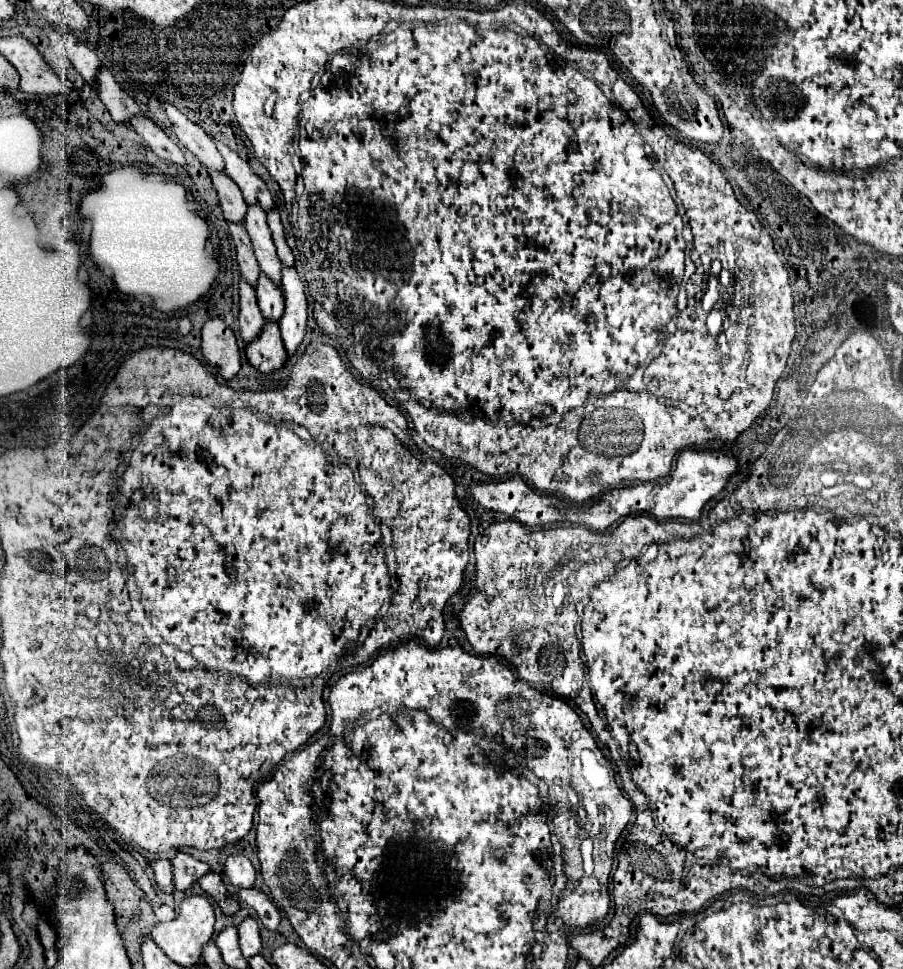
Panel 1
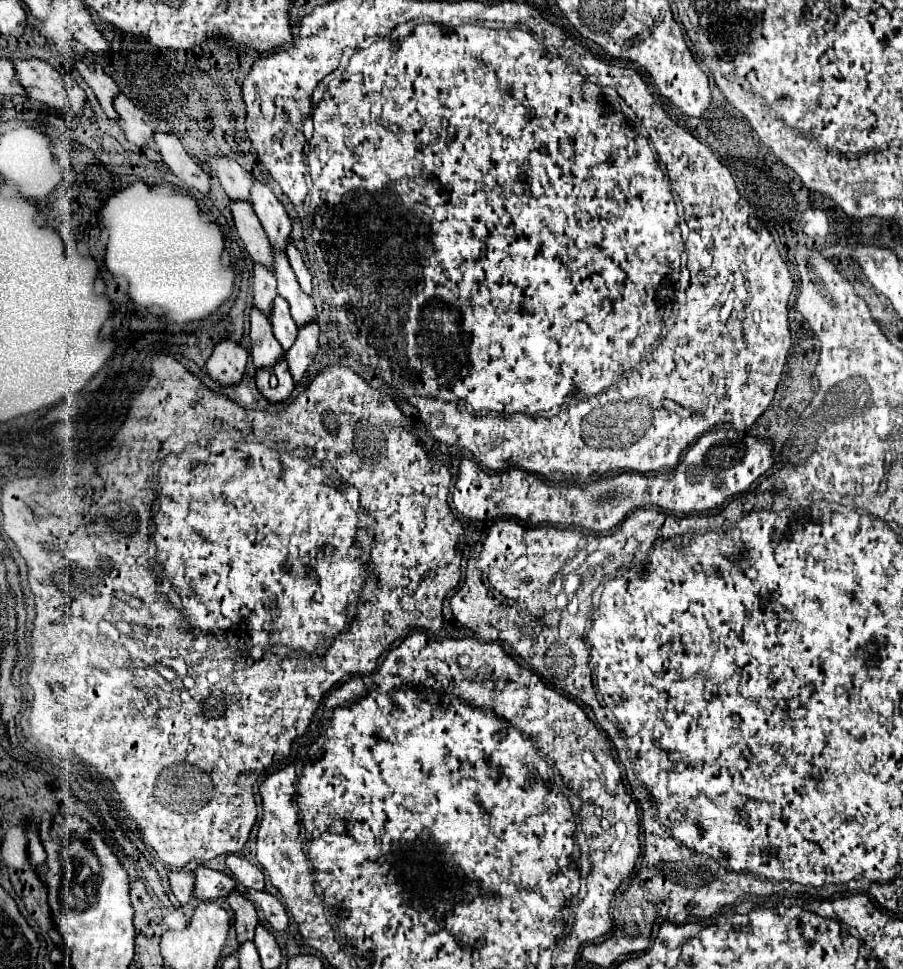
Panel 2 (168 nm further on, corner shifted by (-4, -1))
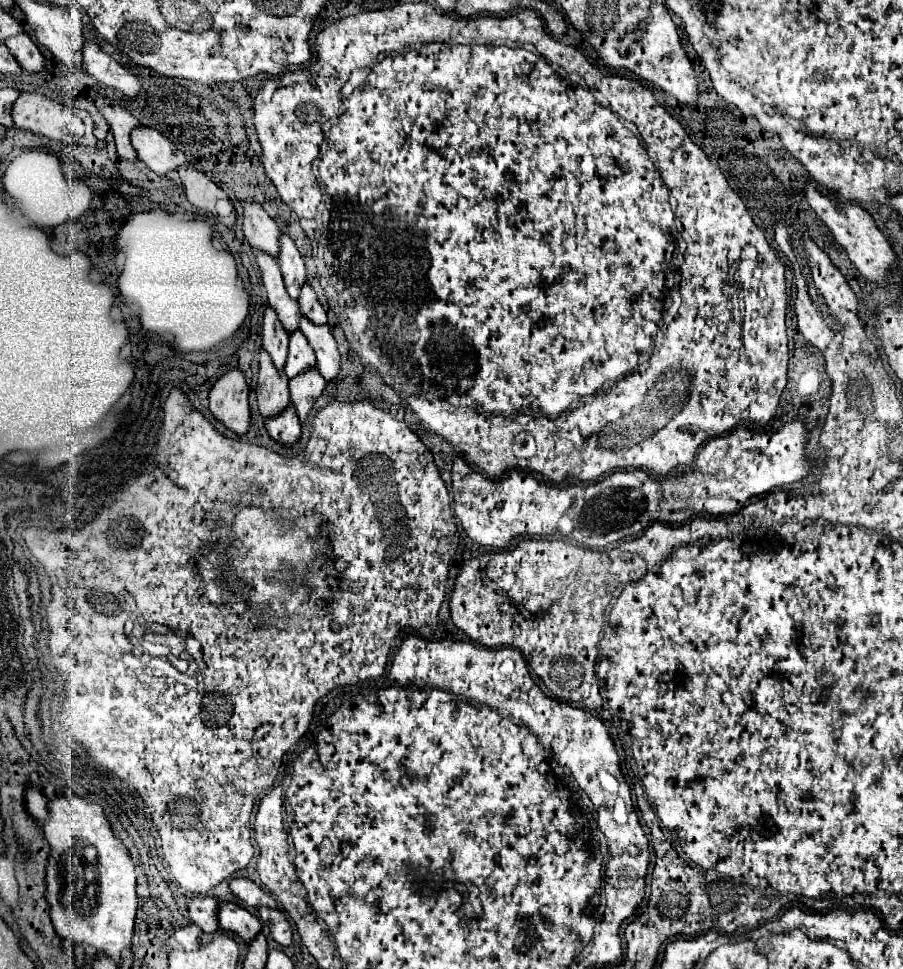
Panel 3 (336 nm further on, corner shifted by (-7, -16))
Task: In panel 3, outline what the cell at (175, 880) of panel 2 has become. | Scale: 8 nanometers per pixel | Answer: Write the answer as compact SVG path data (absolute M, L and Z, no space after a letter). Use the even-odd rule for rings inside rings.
M202 896L202 898L190 898L188 900L188 912L192 922L196 922L204 932L216 934L220 930L218 926L218 900L212 896Z

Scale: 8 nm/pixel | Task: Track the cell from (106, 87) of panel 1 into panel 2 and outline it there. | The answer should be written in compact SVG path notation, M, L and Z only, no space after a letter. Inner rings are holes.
M123 93L115 97L113 105L115 105L115 111L119 113L123 133L133 145L143 147L153 139L155 131L163 131L163 123L157 117L137 109Z

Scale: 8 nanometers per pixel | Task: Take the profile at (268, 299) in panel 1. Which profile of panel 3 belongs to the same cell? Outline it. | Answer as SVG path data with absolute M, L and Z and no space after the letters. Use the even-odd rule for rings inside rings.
M296 330L290 336L290 352L288 352L288 362L286 362L286 376L294 378L308 368L316 368L316 354L312 346L308 344L306 336Z

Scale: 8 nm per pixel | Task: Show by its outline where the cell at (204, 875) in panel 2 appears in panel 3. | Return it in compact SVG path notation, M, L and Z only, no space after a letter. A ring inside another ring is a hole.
M220 902L218 920L220 920L222 930L238 934L246 944L250 944L262 932L262 924L258 922L258 918L238 904Z

